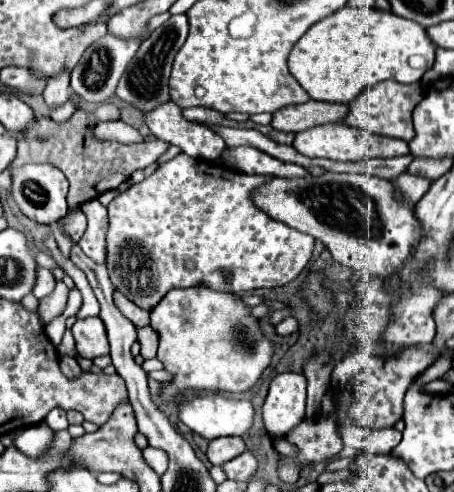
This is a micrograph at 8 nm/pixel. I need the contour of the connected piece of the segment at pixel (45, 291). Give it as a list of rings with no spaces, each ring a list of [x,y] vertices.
[[[38,269],[38,277],[36,277],[36,287],[34,287],[34,295],[36,299],[44,299],[46,295],[50,295],[54,291],[54,277],[50,277],[48,269]]]

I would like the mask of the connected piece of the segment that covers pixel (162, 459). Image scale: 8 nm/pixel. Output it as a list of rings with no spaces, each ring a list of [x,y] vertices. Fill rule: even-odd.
[[[146,447],[144,451],[142,451],[142,455],[144,455],[144,459],[146,459],[146,463],[158,473],[158,475],[162,475],[164,471],[166,471],[166,467],[168,467],[168,455],[162,451],[162,449],[156,449],[156,447]]]

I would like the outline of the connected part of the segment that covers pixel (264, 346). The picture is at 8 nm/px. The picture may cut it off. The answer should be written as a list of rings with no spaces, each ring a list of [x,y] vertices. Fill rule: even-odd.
[[[206,285],[168,291],[160,305],[150,311],[150,327],[158,333],[158,359],[164,363],[164,371],[172,375],[170,381],[160,383],[160,401],[164,405],[186,393],[244,393],[256,385],[274,355],[274,343],[262,331],[260,319],[250,315],[244,299],[236,293],[208,289]]]

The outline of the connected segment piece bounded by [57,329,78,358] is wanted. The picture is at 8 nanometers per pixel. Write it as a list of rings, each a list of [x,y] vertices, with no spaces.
[[[67,329],[63,335],[63,339],[60,345],[57,347],[57,351],[61,356],[69,355],[74,358],[77,357],[77,351],[75,348],[75,341],[70,329]]]

